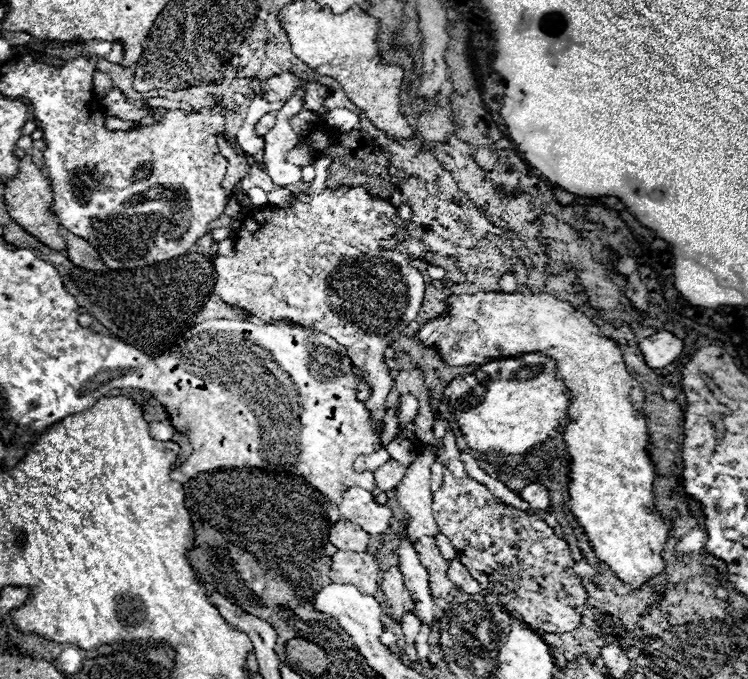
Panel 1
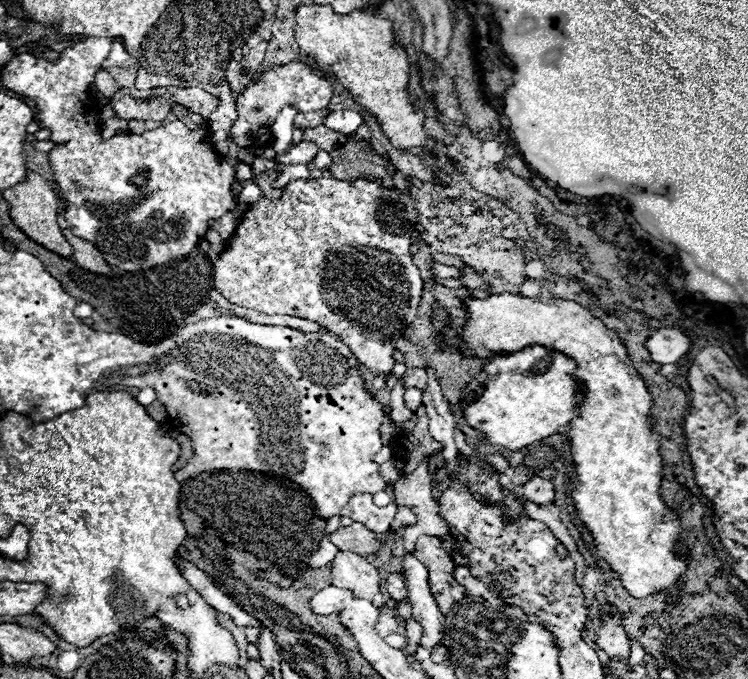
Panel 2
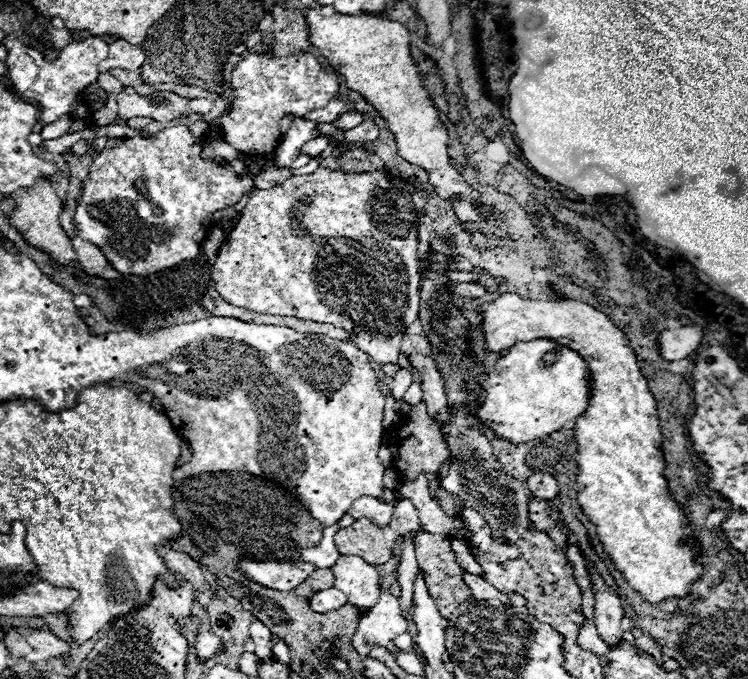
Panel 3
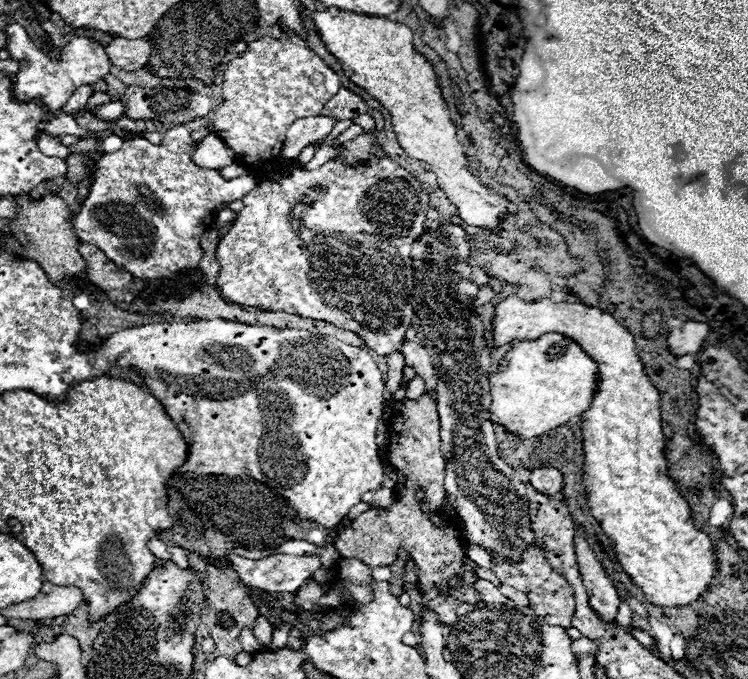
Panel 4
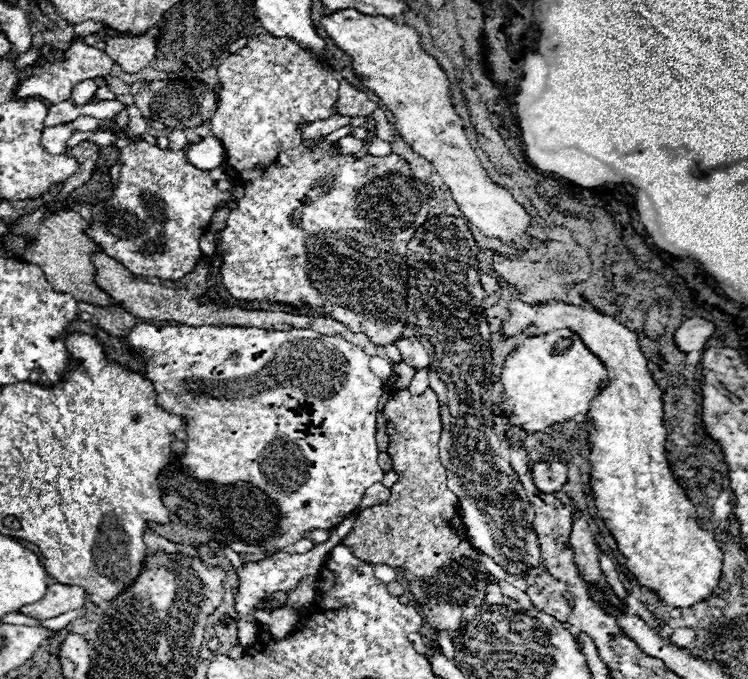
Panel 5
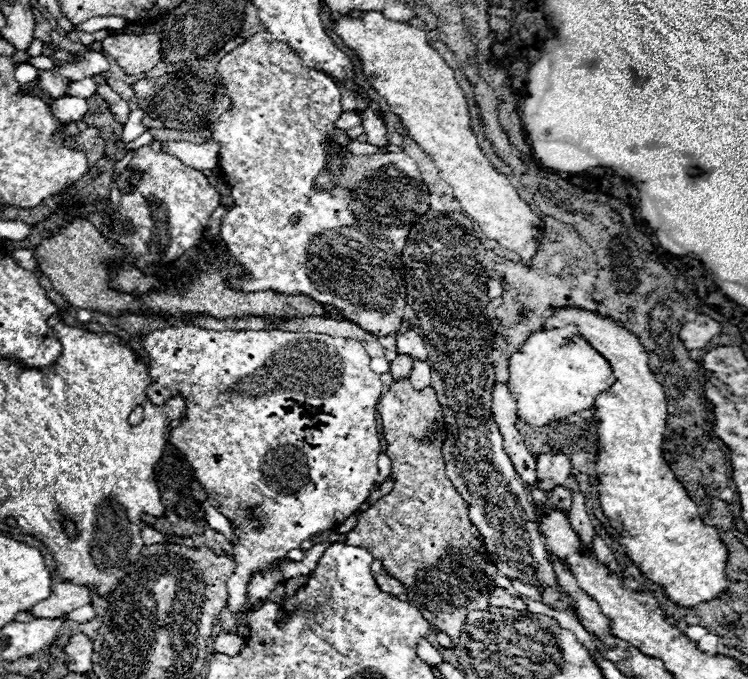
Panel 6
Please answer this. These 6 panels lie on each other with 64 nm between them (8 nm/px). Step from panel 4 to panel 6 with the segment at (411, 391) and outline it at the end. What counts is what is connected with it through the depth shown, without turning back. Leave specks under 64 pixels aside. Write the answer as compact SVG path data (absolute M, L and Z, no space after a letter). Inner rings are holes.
M414 360L412 374L410 374L410 382L420 390L420 388L424 388L424 386L430 384L430 372L432 372L432 368L426 362Z

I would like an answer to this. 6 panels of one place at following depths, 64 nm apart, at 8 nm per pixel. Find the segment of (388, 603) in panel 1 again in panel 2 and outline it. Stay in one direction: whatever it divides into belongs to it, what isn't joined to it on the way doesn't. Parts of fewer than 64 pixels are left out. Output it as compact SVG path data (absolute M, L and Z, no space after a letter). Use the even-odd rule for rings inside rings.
M396 572L391 574L385 584L386 592L390 594L390 598L394 598L396 602L404 600L408 596L408 590L405 586L405 578L402 576L402 572Z

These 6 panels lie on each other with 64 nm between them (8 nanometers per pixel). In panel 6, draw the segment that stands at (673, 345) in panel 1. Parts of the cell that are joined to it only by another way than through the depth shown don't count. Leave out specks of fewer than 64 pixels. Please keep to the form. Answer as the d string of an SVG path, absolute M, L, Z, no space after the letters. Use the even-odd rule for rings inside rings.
M704 314L696 316L696 320L686 322L678 332L680 340L684 342L684 348L688 350L704 348L716 334L720 334L720 324Z

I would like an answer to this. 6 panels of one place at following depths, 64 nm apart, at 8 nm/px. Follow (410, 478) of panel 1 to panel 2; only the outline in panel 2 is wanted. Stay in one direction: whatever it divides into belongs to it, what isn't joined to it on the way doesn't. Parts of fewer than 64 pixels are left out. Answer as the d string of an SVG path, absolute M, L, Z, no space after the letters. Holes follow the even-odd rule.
M424 458L418 468L410 474L404 474L394 484L396 504L408 506L416 514L416 524L404 530L404 550L414 552L414 544L422 534L442 536L448 534L448 528L438 518L436 500L432 498L432 476L428 472L428 458Z

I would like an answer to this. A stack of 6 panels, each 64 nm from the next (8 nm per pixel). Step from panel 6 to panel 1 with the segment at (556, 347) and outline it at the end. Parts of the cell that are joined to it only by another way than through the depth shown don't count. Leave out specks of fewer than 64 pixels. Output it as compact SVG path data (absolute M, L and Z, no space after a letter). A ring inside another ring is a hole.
M538 352L498 358L480 366L476 374L458 376L444 388L442 398L468 448L482 454L524 454L568 422L568 388L556 376L556 362Z

